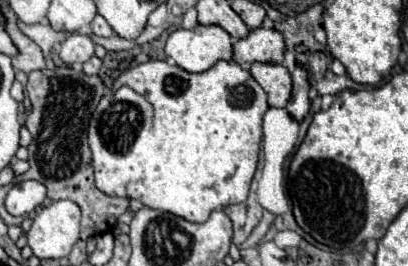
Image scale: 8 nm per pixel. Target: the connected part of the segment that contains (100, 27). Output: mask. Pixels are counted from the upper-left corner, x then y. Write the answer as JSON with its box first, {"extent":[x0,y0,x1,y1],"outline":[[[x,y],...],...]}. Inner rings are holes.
{"extent":[91,16,113,36],"outline":[[[95,16],[93,18],[93,22],[91,22],[91,30],[93,30],[93,34],[97,34],[97,36],[113,36],[113,28],[105,22],[105,18],[103,16]]]}

